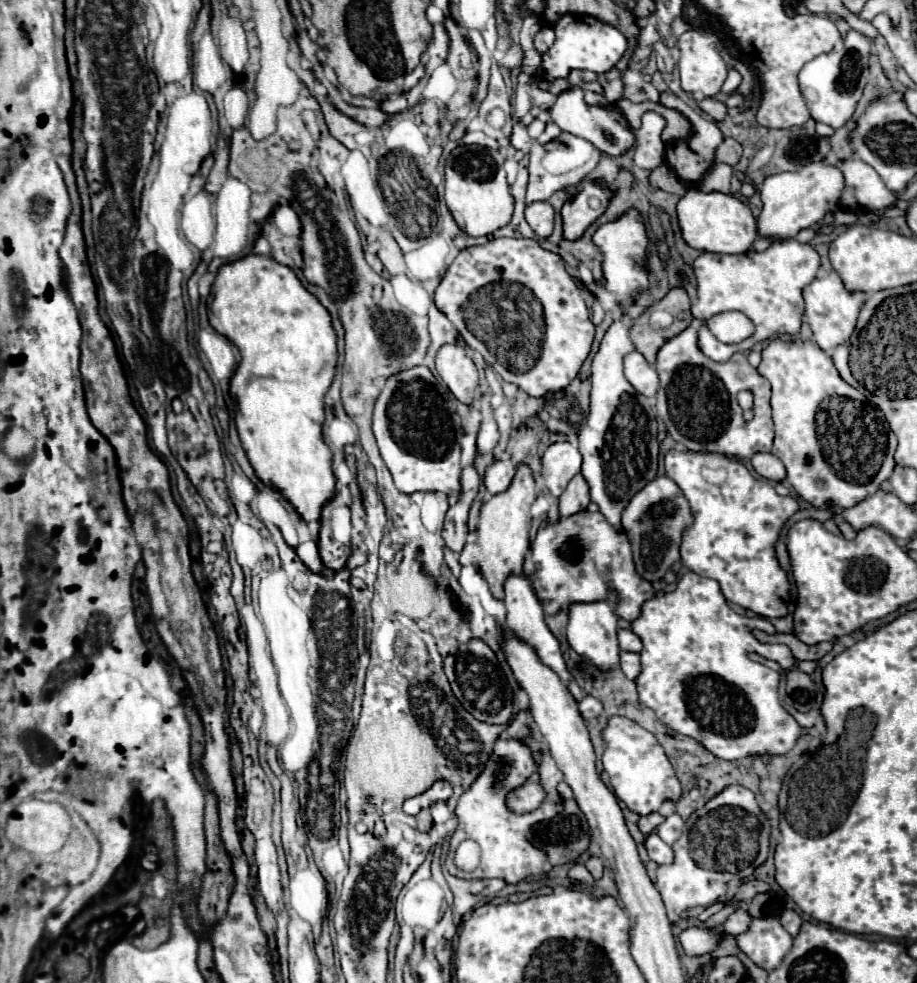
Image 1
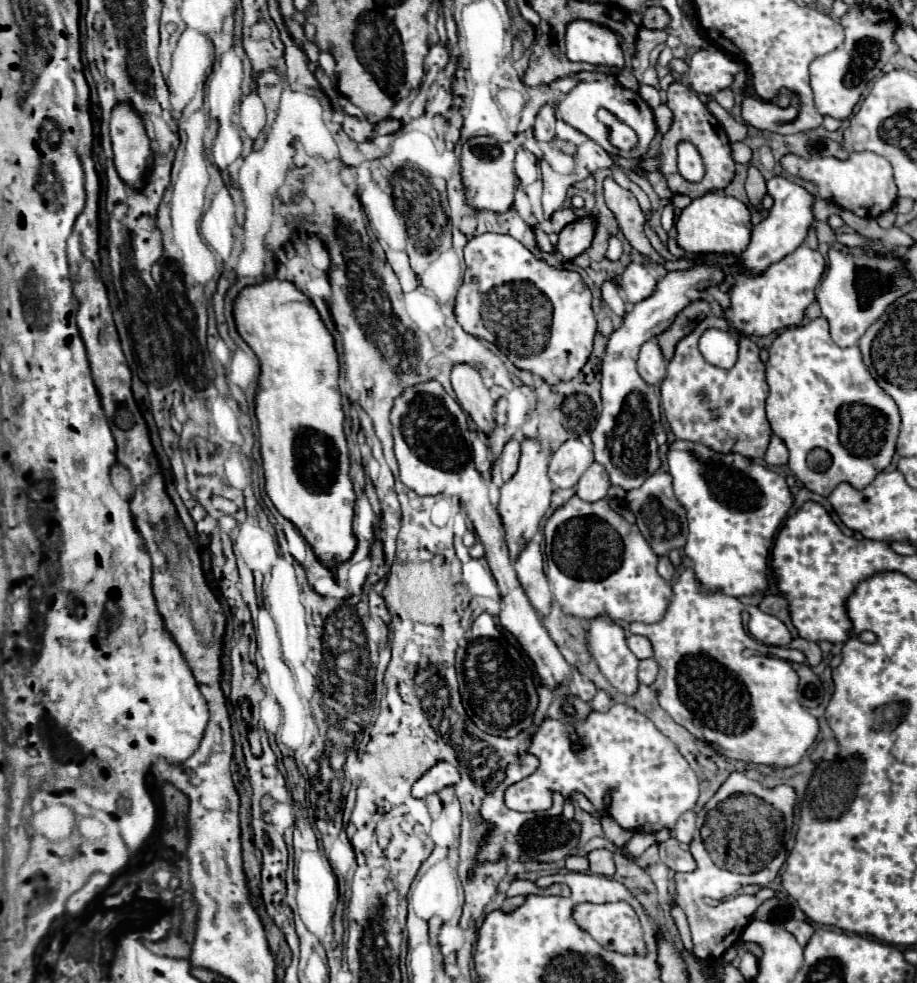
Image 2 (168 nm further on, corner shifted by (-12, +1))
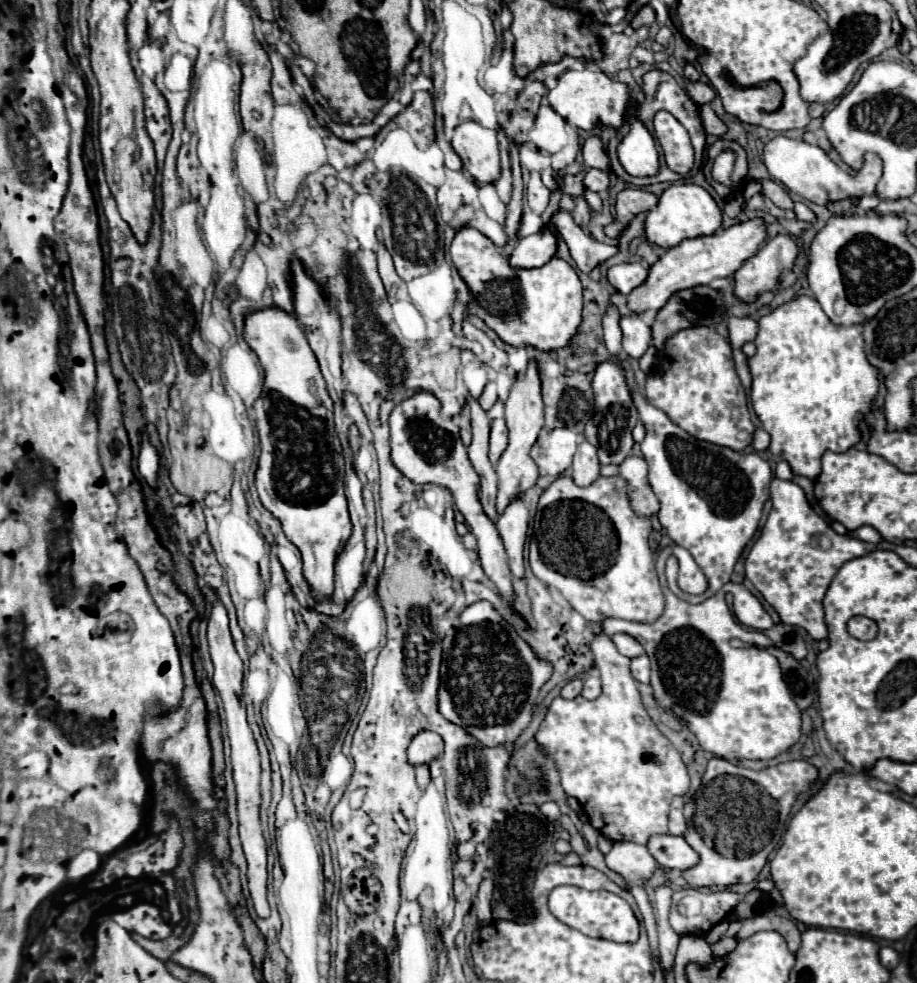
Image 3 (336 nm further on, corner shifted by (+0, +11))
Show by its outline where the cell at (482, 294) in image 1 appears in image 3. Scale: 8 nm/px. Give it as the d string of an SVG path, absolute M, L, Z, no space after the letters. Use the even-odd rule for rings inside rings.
M472 226L456 232L450 256L470 290L470 314L484 320L502 342L514 348L532 346L538 352L552 352L570 344L582 322L582 286L568 262L552 258L540 268L514 268L508 256Z

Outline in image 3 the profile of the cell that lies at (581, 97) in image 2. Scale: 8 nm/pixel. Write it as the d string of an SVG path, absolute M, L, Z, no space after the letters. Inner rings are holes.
M566 70L560 78L556 88L552 88L548 92L548 102L550 106L570 124L574 124L576 128L582 130L594 130L596 126L610 126L614 130L618 130L624 120L630 118L630 122L634 122L636 118L636 100L632 96L632 90L628 88L628 84L622 84L614 78L610 78L608 74L604 74L602 70Z

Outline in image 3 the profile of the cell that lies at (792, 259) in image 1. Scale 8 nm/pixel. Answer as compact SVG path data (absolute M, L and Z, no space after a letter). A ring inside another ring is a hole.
M776 236L734 274L734 294L740 302L754 302L762 292L772 290L784 270L792 270L798 258L798 244L790 236Z

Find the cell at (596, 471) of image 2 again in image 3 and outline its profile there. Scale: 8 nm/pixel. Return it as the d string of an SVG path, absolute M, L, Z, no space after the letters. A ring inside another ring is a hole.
M582 442L574 456L572 464L572 480L576 486L590 486L600 476L600 462L594 446Z

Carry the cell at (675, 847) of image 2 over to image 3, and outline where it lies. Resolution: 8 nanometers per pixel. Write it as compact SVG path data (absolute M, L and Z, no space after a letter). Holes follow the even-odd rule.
M672 834L652 836L646 846L648 852L654 856L654 860L664 868L686 870L698 862L698 854L686 844L682 836L672 836Z

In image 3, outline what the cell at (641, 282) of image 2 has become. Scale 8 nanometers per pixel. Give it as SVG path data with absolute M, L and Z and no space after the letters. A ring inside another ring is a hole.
M624 262L608 270L608 280L620 294L630 294L630 290L640 286L646 280L646 276L648 270L640 266L640 262Z

